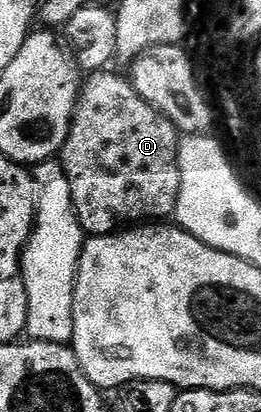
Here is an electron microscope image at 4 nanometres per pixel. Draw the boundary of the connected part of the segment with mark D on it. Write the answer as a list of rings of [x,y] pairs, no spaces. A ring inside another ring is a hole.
[[[93,71],[84,78],[81,86],[81,94],[77,97],[77,106],[73,112],[73,122],[69,128],[67,139],[63,143],[59,160],[63,171],[67,175],[69,184],[69,199],[72,212],[75,214],[75,221],[81,224],[81,229],[89,237],[106,237],[109,233],[115,233],[132,226],[134,223],[161,223],[166,219],[172,218],[177,211],[177,200],[179,199],[179,187],[181,186],[181,172],[177,162],[177,147],[179,144],[179,134],[177,129],[163,114],[158,113],[139,91],[135,91],[132,80],[128,76],[120,77],[117,73],[110,71]]]

